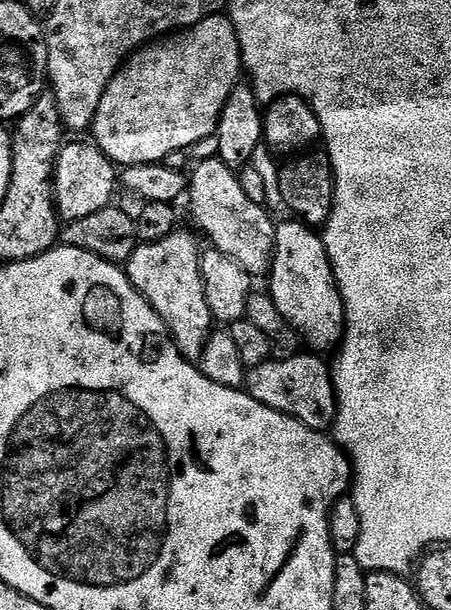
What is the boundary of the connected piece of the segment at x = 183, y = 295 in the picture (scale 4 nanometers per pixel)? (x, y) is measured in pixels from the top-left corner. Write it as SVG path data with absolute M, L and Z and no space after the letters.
M173 232L157 242L146 242L137 245L136 251L126 263L126 273L132 286L152 305L154 312L166 324L168 333L171 334L178 352L187 362L199 363L204 346L208 343L208 336L214 329L214 319L210 312L210 304L206 300L206 288L200 271L201 247L196 247L196 242L188 234Z

